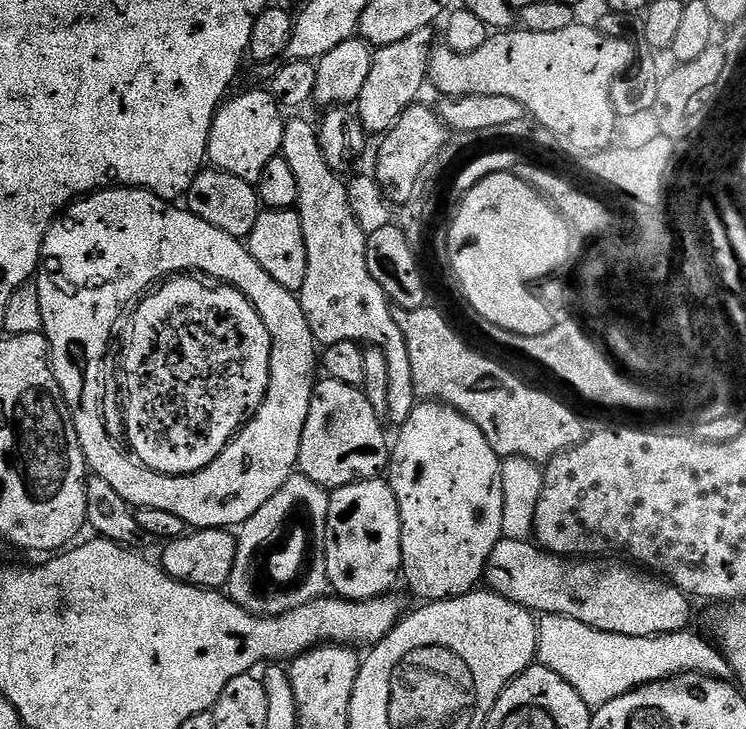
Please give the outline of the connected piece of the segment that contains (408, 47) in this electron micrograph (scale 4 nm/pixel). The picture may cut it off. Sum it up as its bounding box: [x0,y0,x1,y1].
[354,28,434,134]

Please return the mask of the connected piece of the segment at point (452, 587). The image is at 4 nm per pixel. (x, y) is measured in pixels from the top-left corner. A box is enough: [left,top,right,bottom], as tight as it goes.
[386,402,504,602]

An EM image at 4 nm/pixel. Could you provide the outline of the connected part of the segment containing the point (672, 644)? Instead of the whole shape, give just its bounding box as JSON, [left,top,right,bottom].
[536,615,730,710]

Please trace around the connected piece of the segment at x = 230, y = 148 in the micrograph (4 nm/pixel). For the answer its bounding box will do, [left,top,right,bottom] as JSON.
[206,91,286,185]

